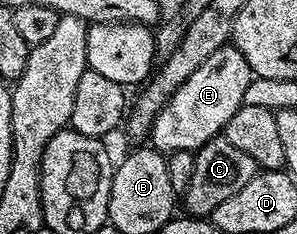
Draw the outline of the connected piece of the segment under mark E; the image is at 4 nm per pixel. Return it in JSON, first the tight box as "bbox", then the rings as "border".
{"bbox":[149,44,252,152],"border":[[[234,44],[217,48],[175,95],[167,101],[151,126],[149,142],[160,152],[172,150],[200,150],[211,138],[220,137],[224,133],[227,121],[239,111],[245,96],[245,88],[249,87],[252,72],[245,56]]]}

